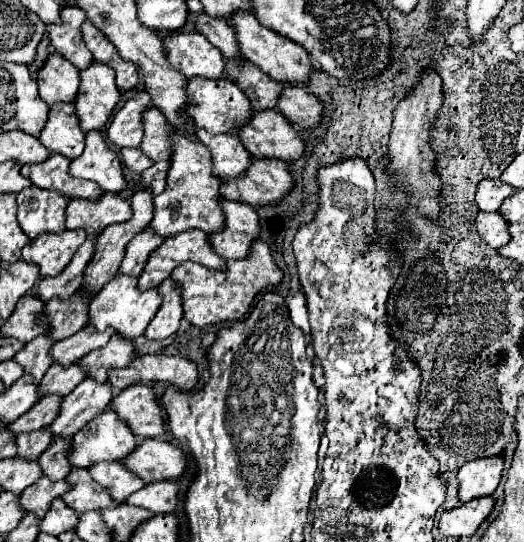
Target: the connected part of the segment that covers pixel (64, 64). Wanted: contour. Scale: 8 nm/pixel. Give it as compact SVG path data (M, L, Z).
M59 52L47 56L45 64L37 70L35 80L39 84L39 96L47 104L73 102L75 92L79 90L79 70Z

